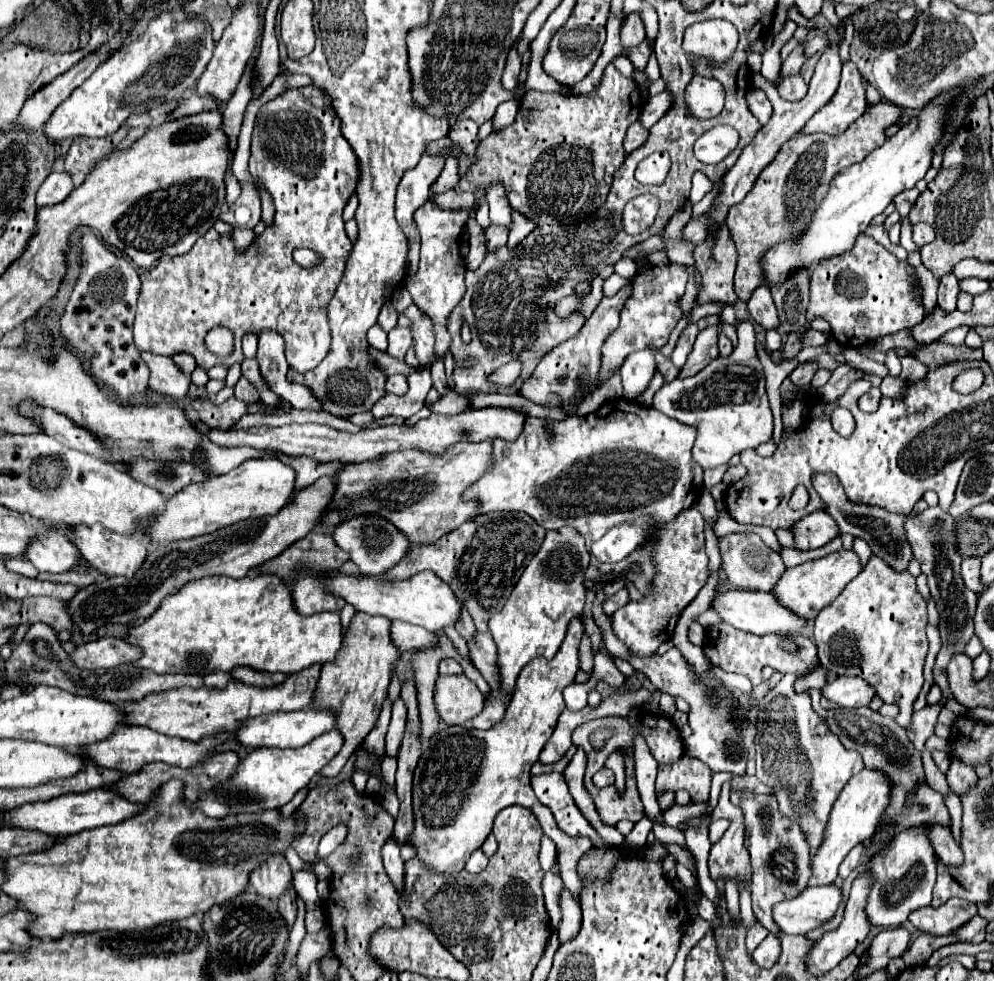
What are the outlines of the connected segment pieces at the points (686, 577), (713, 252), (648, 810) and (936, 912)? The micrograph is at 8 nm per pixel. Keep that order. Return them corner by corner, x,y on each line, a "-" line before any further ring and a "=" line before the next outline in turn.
689,508
681,512
671,524
663,526
657,548
655,548
655,564
659,566
657,578
653,582
653,592
657,596
645,596
643,602
627,602
611,616
613,634
629,648
631,656
649,658
657,652
657,648
671,638
679,614
683,608
697,596
697,592
705,586
707,580
707,554
705,554
705,538
703,538
703,516
=
723,224
713,236
713,244
705,240
695,246
693,260
701,274
701,284
695,302
737,302
733,292
733,268
737,262
737,248
729,238
729,228
=
637,734
635,740
635,776
637,776
637,788
645,806
645,814
649,820
663,822
661,818
661,808
657,804
655,796
655,776
657,776
657,760
649,752
649,746
645,742
643,734
=
949,898
943,906
933,908
925,906
909,914
909,922
933,936
943,936
953,932
955,928
963,926
967,920
971,920
977,914
977,908
969,906
969,902
961,898

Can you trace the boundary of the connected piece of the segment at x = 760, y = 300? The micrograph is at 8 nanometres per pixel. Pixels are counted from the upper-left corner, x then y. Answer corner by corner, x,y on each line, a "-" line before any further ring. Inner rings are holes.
759,286
751,292
751,298
747,302
749,312
753,316
753,320
757,324
761,324
765,330
777,328
779,326
779,318
777,318
777,308
773,304
771,292
767,286

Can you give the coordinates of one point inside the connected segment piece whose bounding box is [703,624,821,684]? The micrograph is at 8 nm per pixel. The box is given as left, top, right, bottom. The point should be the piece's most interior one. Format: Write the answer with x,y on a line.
735,651

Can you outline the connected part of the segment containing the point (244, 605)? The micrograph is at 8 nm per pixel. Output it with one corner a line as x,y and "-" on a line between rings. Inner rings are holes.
257,574
245,578
209,576
185,584
181,592
167,596
161,608
143,624
129,630
127,642
143,648
143,658
137,662
139,668
149,668
157,674
181,672
181,674
211,674
229,672
233,666
251,666
265,672
295,674
317,662
325,664
335,660
337,648
341,648
341,618
337,612
321,612
313,616
301,616
293,608
291,588
275,574

